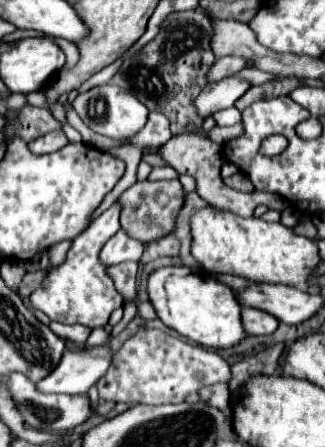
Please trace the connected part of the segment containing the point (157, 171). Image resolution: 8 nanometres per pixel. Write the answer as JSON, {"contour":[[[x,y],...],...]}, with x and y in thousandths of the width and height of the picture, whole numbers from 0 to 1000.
{"contour":[[[471,371],[458,403],[520,403],[520,398],[545,398],[551,389],[526,376],[526,371]]]}

